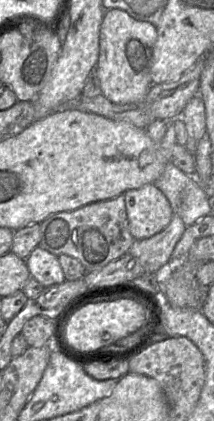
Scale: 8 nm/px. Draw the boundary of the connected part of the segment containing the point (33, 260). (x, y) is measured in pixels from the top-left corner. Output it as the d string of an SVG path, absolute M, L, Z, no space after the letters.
M39 245L25 261L31 277L44 287L60 284L66 280L59 258Z

